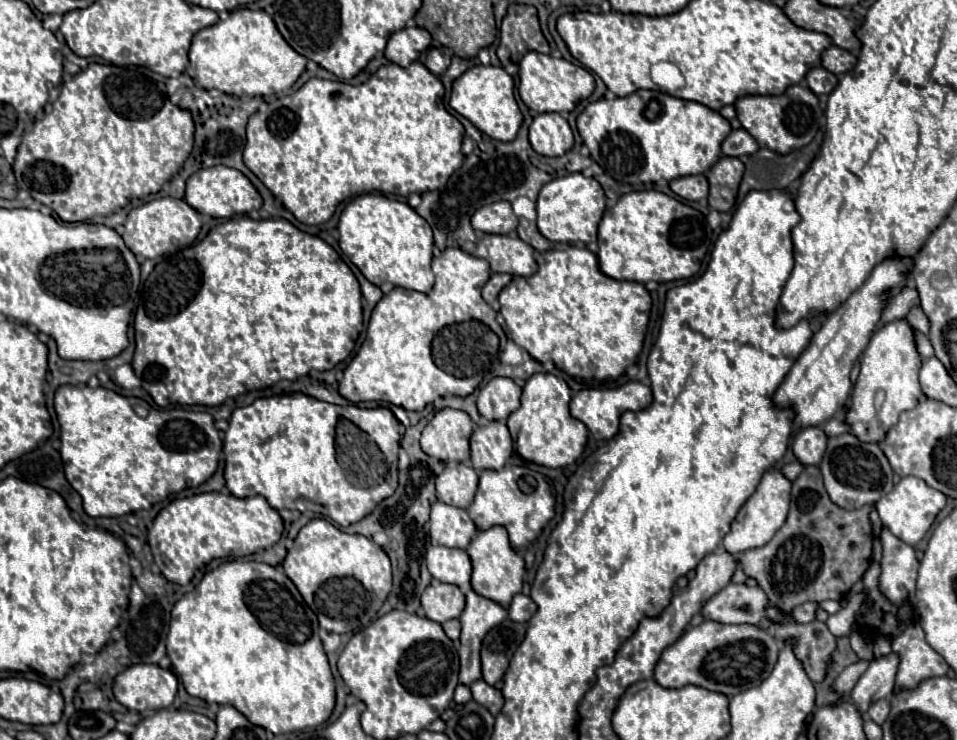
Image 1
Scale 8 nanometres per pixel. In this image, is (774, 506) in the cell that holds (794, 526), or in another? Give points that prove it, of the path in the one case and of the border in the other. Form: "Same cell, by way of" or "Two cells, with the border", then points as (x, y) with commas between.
Two cells, with the border (736, 556), (739, 556), (739, 553), (743, 553), (743, 551), (762, 547), (785, 524), (788, 512), (790, 511), (792, 482)

